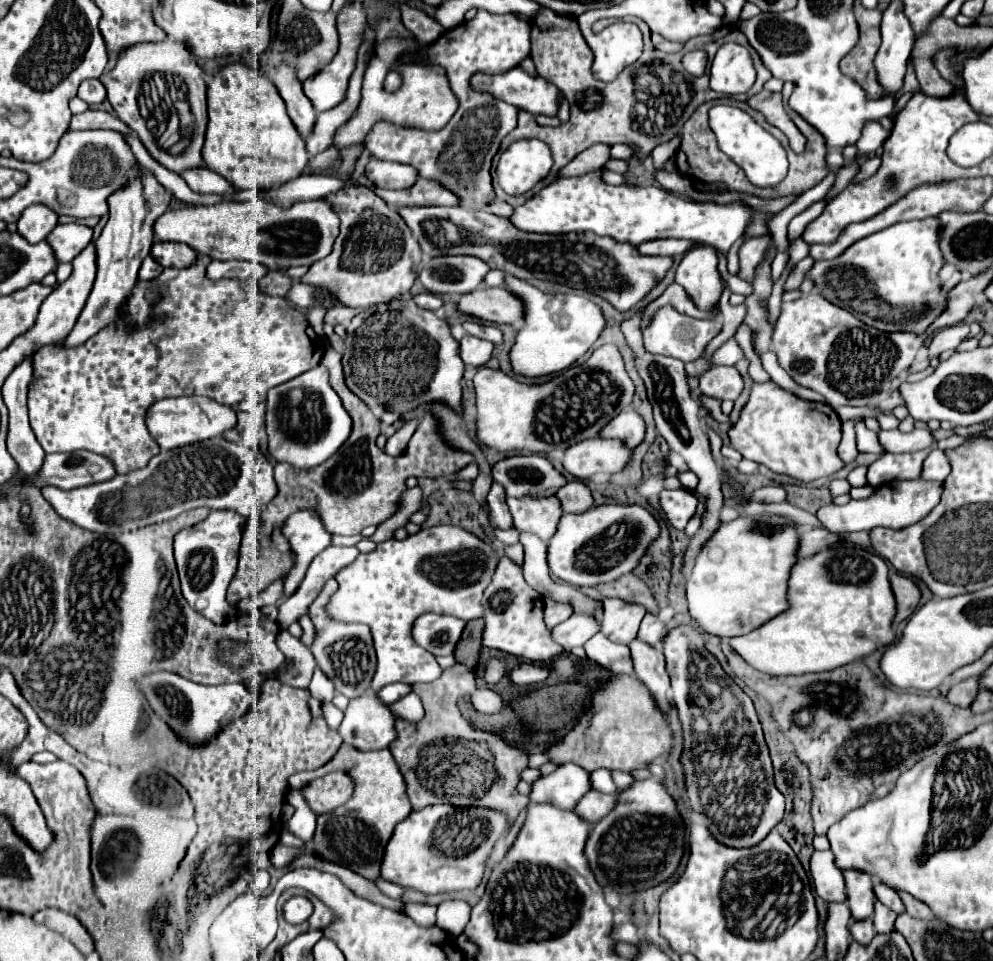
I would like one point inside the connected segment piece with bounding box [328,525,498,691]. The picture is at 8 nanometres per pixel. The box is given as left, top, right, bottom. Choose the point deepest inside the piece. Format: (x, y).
(445, 569)

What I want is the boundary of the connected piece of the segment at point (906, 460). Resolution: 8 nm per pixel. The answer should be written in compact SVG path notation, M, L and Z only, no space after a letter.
M934 447L916 453L884 453L868 467L868 483L880 487L896 479L918 479L922 473L922 461Z

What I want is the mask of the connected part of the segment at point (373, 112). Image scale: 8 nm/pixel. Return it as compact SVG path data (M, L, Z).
M388 39L380 45L376 45L372 59L370 59L370 65L368 65L366 75L364 75L362 99L360 99L358 111L354 113L354 117L350 121L346 121L342 127L338 127L338 131L334 135L334 145L338 149L344 149L344 147L354 145L354 143L362 143L364 137L368 135L368 131L372 129L372 125L376 121L382 121L382 119L392 121L396 125L418 127L418 129L442 129L450 121L450 117L458 109L458 101L456 101L454 93L450 91L446 75L440 67L430 67L430 65L422 65L422 63L400 65L400 73L404 77L400 91L386 93L382 87L382 79L386 77L386 73L390 69L398 69L398 59L404 53L404 49L414 51L420 47L422 47L422 43L418 43L416 39Z

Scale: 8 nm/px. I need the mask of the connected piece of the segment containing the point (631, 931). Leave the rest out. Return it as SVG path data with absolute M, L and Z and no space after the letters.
M630 923L628 925L616 925L612 935L616 937L616 941L624 941L624 943L632 943L632 945L642 943L642 937L640 937L636 925L630 925Z

